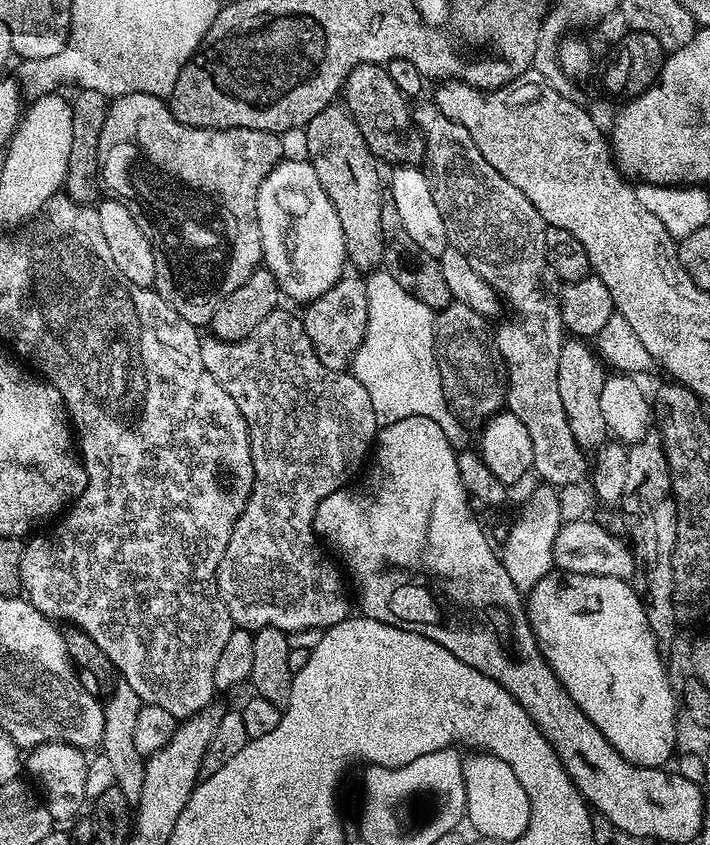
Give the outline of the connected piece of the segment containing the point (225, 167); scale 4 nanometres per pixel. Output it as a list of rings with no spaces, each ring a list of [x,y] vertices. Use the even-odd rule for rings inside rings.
[[[163,93],[126,94],[115,97],[109,103],[106,122],[102,126],[100,135],[100,146],[104,151],[102,184],[108,192],[116,188],[111,195],[119,201],[123,196],[128,196],[128,201],[123,204],[132,204],[132,208],[136,208],[136,216],[140,216],[140,220],[144,220],[144,224],[148,224],[148,232],[152,232],[152,236],[156,236],[156,244],[164,244],[164,264],[168,264],[168,276],[172,276],[172,296],[168,296],[166,302],[172,300],[172,304],[176,304],[176,308],[180,308],[180,304],[188,304],[188,308],[180,308],[180,315],[182,318],[186,318],[186,322],[191,322],[192,316],[196,316],[196,312],[200,312],[200,308],[196,308],[196,300],[200,300],[200,292],[204,292],[204,288],[200,288],[200,280],[204,280],[204,284],[208,284],[208,292],[220,292],[220,296],[216,296],[216,300],[221,302],[222,298],[226,298],[228,294],[237,290],[238,286],[242,286],[261,263],[264,251],[262,250],[262,234],[256,221],[256,195],[260,189],[260,183],[264,181],[264,175],[275,164],[280,163],[284,156],[284,150],[280,144],[280,136],[274,132],[250,129],[207,129],[204,132],[193,132],[191,129],[180,127],[180,123],[175,121],[173,115],[170,114],[168,106],[169,101]],[[168,192],[172,192],[172,212],[168,212]],[[192,224],[196,224],[196,228],[200,228],[200,240],[196,240],[196,244],[172,244],[172,236],[176,236],[176,232],[184,232],[184,228],[188,228],[188,232],[192,232]],[[216,240],[224,240],[224,244],[240,244],[240,276],[236,276],[236,284],[232,284],[232,288],[228,288],[228,284],[224,284],[224,276],[228,276],[228,272],[220,272],[220,260],[224,260],[224,256],[220,256],[220,252],[224,252],[224,244],[216,244]]]

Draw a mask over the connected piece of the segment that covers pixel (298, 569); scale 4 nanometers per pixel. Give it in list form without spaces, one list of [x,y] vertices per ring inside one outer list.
[[[275,310],[266,314],[266,318],[259,322],[254,332],[250,333],[242,341],[226,342],[215,338],[201,339],[200,353],[202,354],[202,362],[206,366],[206,370],[210,370],[210,374],[214,374],[214,378],[222,386],[222,390],[226,390],[226,394],[230,394],[230,398],[234,398],[234,403],[238,406],[238,410],[245,416],[249,432],[250,458],[254,466],[252,493],[249,495],[249,500],[246,502],[241,516],[236,519],[236,525],[232,528],[232,533],[230,534],[230,542],[222,554],[220,565],[216,571],[216,590],[219,592],[226,610],[230,610],[233,621],[239,627],[249,630],[277,628],[283,632],[295,634],[295,632],[304,632],[307,628],[327,630],[333,628],[335,624],[341,624],[350,612],[350,609],[348,609],[350,596],[349,593],[348,596],[344,593],[344,584],[340,581],[341,569],[339,567],[336,569],[332,565],[331,558],[320,549],[322,544],[316,535],[316,529],[313,528],[312,523],[322,498],[326,498],[330,494],[337,492],[339,488],[345,487],[351,481],[348,479],[359,470],[360,463],[362,463],[362,468],[370,449],[373,447],[378,425],[374,418],[374,406],[370,406],[370,394],[366,394],[366,386],[362,386],[362,382],[358,382],[355,376],[347,371],[335,372],[326,366],[322,366],[322,362],[318,362],[318,354],[314,354],[314,346],[306,334],[303,319],[299,315],[295,316],[292,312]]]

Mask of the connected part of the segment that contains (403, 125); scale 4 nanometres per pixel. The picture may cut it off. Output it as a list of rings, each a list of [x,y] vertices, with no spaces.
[[[359,64],[344,82],[342,100],[358,130],[364,132],[373,156],[381,161],[389,160],[392,166],[423,165],[424,135],[413,121],[409,97],[401,94],[398,86],[390,82],[384,64]]]

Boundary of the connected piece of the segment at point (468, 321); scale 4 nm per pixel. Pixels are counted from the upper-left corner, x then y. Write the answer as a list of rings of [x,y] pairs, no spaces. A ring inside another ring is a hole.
[[[453,300],[433,317],[435,326],[435,362],[448,406],[461,423],[479,425],[501,411],[506,390],[494,353],[487,319],[470,306]],[[500,375],[500,378],[498,376]]]

